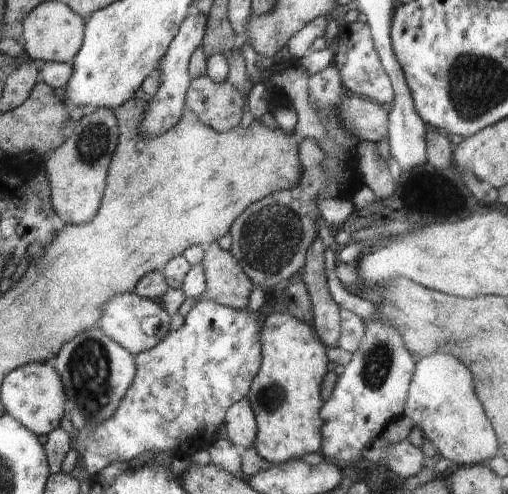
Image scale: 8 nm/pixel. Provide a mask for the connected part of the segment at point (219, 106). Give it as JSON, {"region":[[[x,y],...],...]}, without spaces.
{"region":[[[206,74],[189,83],[185,105],[204,125],[225,132],[240,125],[247,100],[247,93],[228,80],[215,82]]]}

